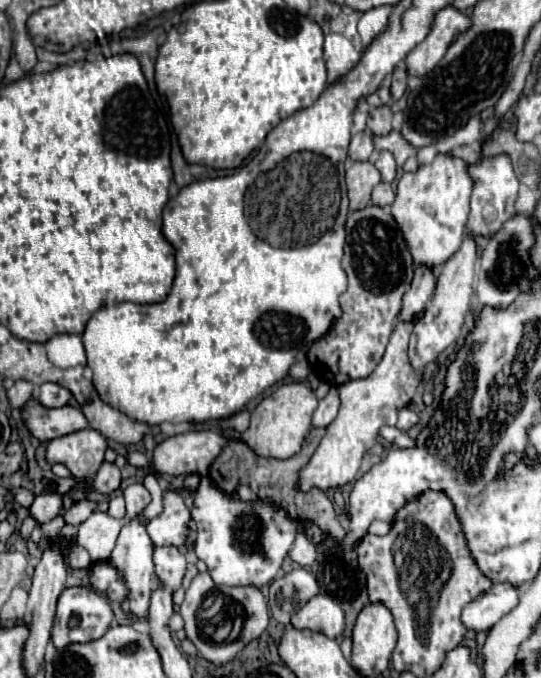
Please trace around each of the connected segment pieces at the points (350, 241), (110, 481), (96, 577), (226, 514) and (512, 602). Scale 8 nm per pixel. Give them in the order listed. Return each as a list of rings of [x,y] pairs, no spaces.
[[[369,204],[363,210],[349,212],[343,270],[349,278],[349,286],[339,298],[343,316],[307,354],[313,372],[327,384],[367,378],[375,370],[399,318],[403,294],[411,286],[413,256],[389,208]]]
[[[103,462],[103,466],[99,468],[97,476],[95,476],[95,482],[93,482],[93,488],[101,494],[113,494],[115,490],[119,490],[121,486],[121,472],[115,464],[109,464],[109,462]]]
[[[105,560],[105,562],[95,562],[87,568],[89,572],[89,580],[91,586],[97,590],[103,590],[107,594],[111,594],[115,590],[115,580],[117,580],[117,568]]]
[[[207,476],[193,492],[191,518],[197,524],[195,554],[207,564],[211,578],[227,586],[265,586],[279,574],[299,530],[299,522],[289,518],[287,510],[273,502],[243,502],[239,496],[227,496]]]
[[[493,582],[489,590],[463,608],[463,624],[477,632],[487,632],[493,624],[517,608],[519,596],[521,590],[517,586],[509,582]]]

